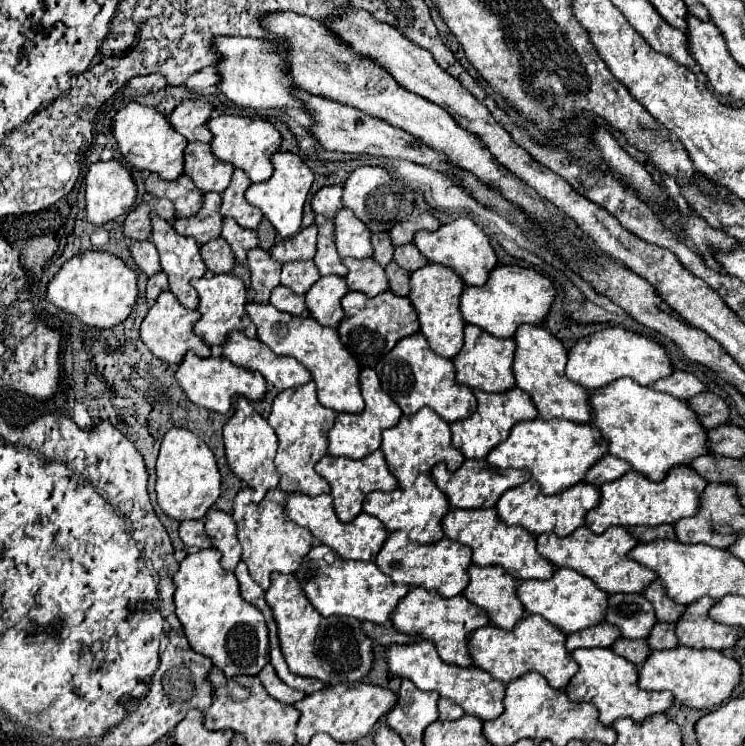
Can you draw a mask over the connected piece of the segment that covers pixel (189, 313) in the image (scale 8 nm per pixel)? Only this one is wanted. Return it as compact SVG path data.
M164 291L156 299L156 303L148 309L148 315L144 317L140 327L140 337L144 345L152 351L152 355L156 355L166 363L180 363L188 349L192 349L198 357L210 357L210 347L192 333L192 325L198 321L198 317L200 317L198 311L182 307L170 291Z

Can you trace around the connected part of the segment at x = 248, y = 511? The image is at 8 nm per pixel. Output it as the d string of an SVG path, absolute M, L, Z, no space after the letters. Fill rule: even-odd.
M240 489L234 497L234 509L232 517L238 527L238 541L242 545L242 561L248 565L248 571L252 579L262 587L270 587L270 573L294 573L302 561L302 557L308 553L312 545L312 533L308 529L296 525L286 517L284 511L284 491L272 489L268 495L260 501L260 505L252 503L250 489Z

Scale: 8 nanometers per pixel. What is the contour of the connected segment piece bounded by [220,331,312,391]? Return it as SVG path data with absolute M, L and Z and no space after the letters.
M240 331L226 337L226 345L220 345L220 357L244 369L258 371L270 385L274 385L276 391L294 389L312 379L310 371L304 369L302 363L292 357L272 353L268 345L258 339L248 339Z

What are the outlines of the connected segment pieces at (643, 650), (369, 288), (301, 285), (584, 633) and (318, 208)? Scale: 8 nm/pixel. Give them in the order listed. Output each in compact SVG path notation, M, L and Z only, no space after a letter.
M620 637L614 645L612 645L612 651L624 659L628 659L630 663L634 663L636 667L640 667L646 657L650 655L650 647L644 639L626 639L626 637Z
M346 257L346 259L342 259L342 263L348 267L346 285L350 291L362 291L368 297L388 291L388 279L384 275L384 269L374 259Z
M292 261L282 265L282 277L280 277L282 285L290 287L298 295L304 295L318 279L320 273L314 261Z
M600 623L588 629L582 629L580 633L570 633L566 637L566 651L572 653L580 647L610 647L620 637L620 631L610 623Z
M332 185L332 187L322 187L320 191L314 193L310 205L314 209L314 213L320 213L328 219L332 219L336 215L336 209L342 207L342 187L340 185Z

